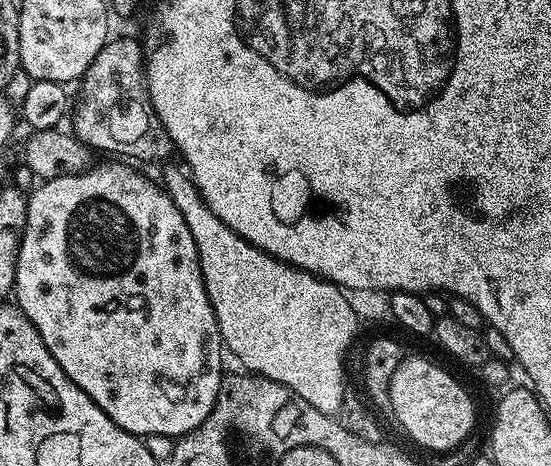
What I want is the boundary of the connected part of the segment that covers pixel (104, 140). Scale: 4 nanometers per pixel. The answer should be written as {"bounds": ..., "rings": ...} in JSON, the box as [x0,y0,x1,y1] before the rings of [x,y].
{"bounds":[73,37,175,162],"rings":[[[133,37],[108,39],[83,75],[81,87],[79,105],[73,108],[73,135],[82,144],[96,153],[116,152],[119,155],[116,157],[130,158],[132,161],[167,162],[172,159],[175,143],[169,138],[157,114],[151,110],[151,95],[147,93],[145,75],[145,48]]]}

